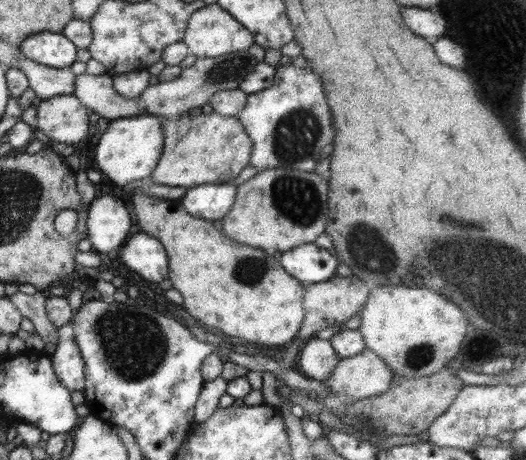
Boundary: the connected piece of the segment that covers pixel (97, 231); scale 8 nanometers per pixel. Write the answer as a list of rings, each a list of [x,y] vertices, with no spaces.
[[[95,196],[93,202],[89,204],[88,217],[86,218],[87,239],[93,245],[92,249],[100,253],[109,253],[123,246],[127,241],[127,236],[131,232],[131,216],[127,206],[122,200],[117,200],[113,196]]]

